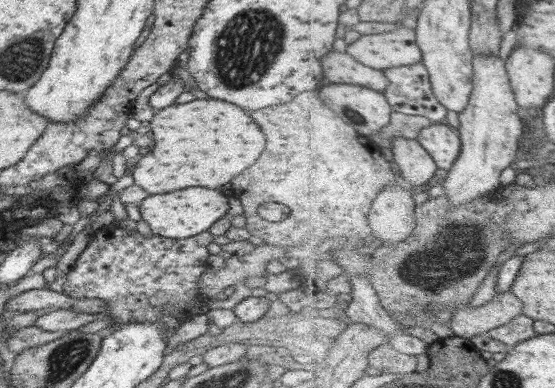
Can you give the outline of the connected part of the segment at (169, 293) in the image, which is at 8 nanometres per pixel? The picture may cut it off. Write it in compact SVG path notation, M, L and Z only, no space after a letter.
M114 224L108 225L107 227L100 228L98 230L91 232L91 242L87 245L82 252L78 255L76 260L74 261L74 265L70 268L67 273L67 277L65 282L62 284L62 293L66 294L68 297L74 297L74 299L102 299L102 301L106 301L108 308L104 310L104 315L110 315L110 321L112 321L112 326L109 329L101 332L101 335L105 335L111 330L116 329L116 327L120 327L120 325L124 325L124 323L134 323L136 322L144 322L148 321L148 323L156 323L156 321L160 321L160 317L164 315L164 317L172 317L172 319L176 319L178 323L182 323L191 317L191 312L187 313L180 312L178 309L178 305L186 305L190 300L197 301L199 304L199 308L194 311L203 309L203 299L201 299L198 294L198 279L205 273L208 269L207 266L207 257L209 256L208 250L206 250L206 245L212 241L213 235L208 232L208 230L203 231L202 233L198 233L198 235L192 235L192 237L188 237L186 239L168 239L166 237L160 237L160 235L156 235L156 233L151 233L151 236L141 235L136 230L126 230L120 227L117 227Z

